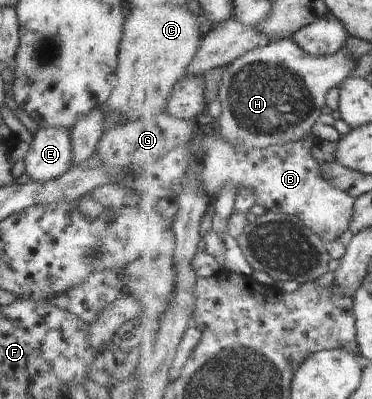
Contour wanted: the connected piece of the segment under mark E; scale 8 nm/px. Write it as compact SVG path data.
M60 126L38 129L32 134L29 149L22 160L29 180L45 183L59 177L71 167L69 129Z

